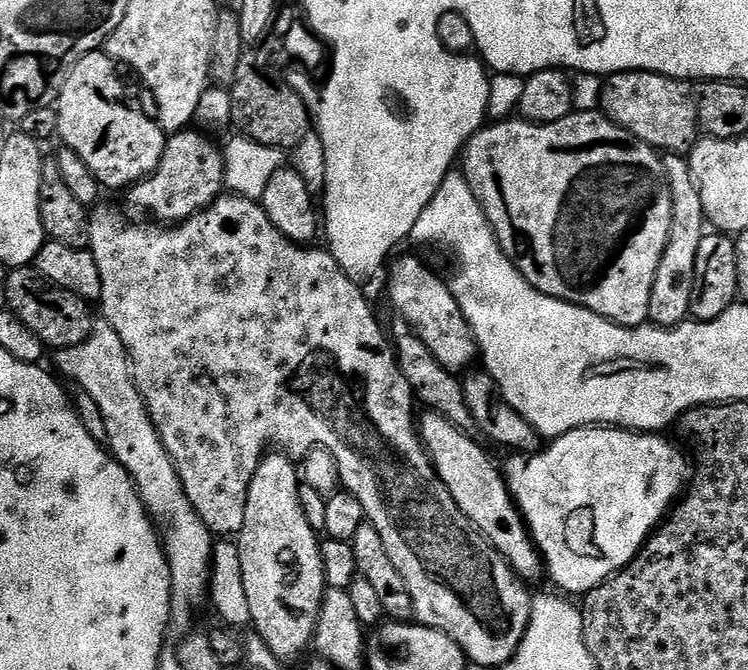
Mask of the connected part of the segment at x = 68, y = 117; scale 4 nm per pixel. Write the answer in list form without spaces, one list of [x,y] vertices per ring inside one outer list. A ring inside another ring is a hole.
[[[97,50],[86,54],[70,70],[66,82],[60,91],[60,99],[55,105],[58,114],[58,136],[63,147],[74,150],[86,166],[90,166],[90,174],[98,178],[98,182],[105,188],[121,188],[127,190],[139,180],[145,180],[162,162],[166,133],[151,115],[148,116],[140,108],[131,108],[123,104],[124,84],[116,73],[117,61],[108,55],[107,51]]]

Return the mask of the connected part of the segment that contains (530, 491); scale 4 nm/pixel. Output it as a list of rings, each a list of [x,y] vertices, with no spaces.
[[[593,426],[557,436],[549,443],[552,444],[549,448],[548,445],[541,447],[540,451],[529,456],[509,455],[508,465],[502,468],[508,491],[540,552],[547,579],[552,579],[561,588],[557,588],[561,593],[589,592],[621,572],[640,553],[649,536],[681,499],[690,480],[690,460],[666,437],[627,428]]]

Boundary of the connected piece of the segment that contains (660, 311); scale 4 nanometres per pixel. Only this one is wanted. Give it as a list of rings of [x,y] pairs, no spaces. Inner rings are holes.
[[[671,154],[665,155],[663,161],[672,199],[672,221],[662,262],[658,262],[658,274],[654,274],[654,290],[650,290],[648,320],[658,328],[676,328],[689,319],[690,294],[694,294],[694,262],[698,262],[698,246],[702,246],[709,221],[689,161]]]

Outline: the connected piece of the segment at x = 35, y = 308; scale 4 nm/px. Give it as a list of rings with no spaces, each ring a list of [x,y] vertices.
[[[35,266],[14,268],[9,271],[6,278],[6,298],[3,303],[6,305],[7,311],[13,312],[41,339],[45,349],[59,350],[70,346],[78,346],[78,342],[82,342],[92,333],[94,323],[93,305],[82,299],[78,294],[74,294],[70,290],[62,290],[57,284],[50,283]]]

